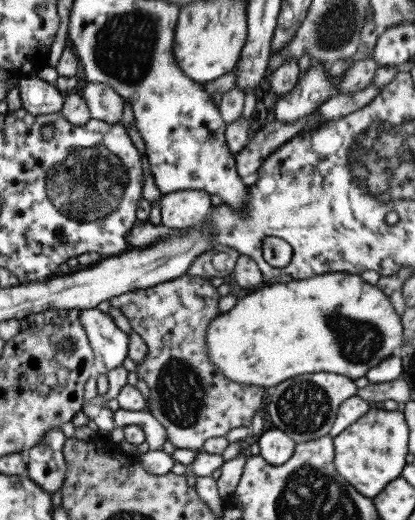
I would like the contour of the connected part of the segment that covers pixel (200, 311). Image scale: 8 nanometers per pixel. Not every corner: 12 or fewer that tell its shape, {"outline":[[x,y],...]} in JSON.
{"outline":[[185,274],[108,299],[145,344],[145,411],[174,448],[249,427],[264,389],[208,361],[220,315]]}

